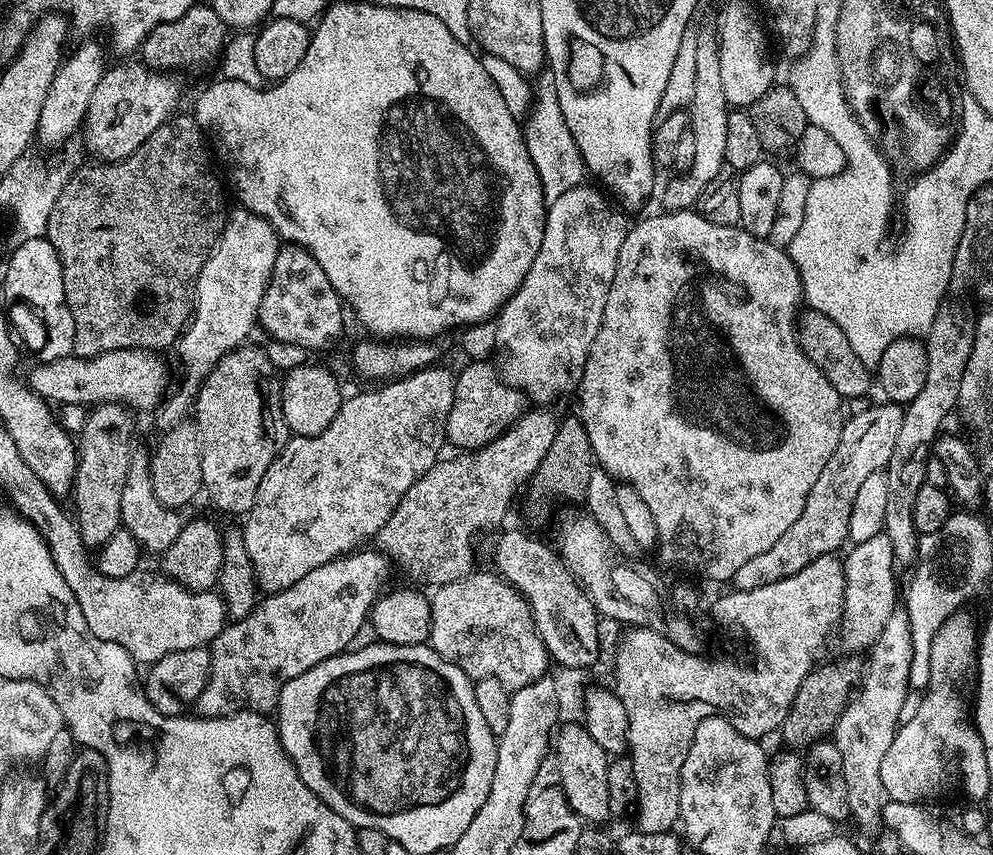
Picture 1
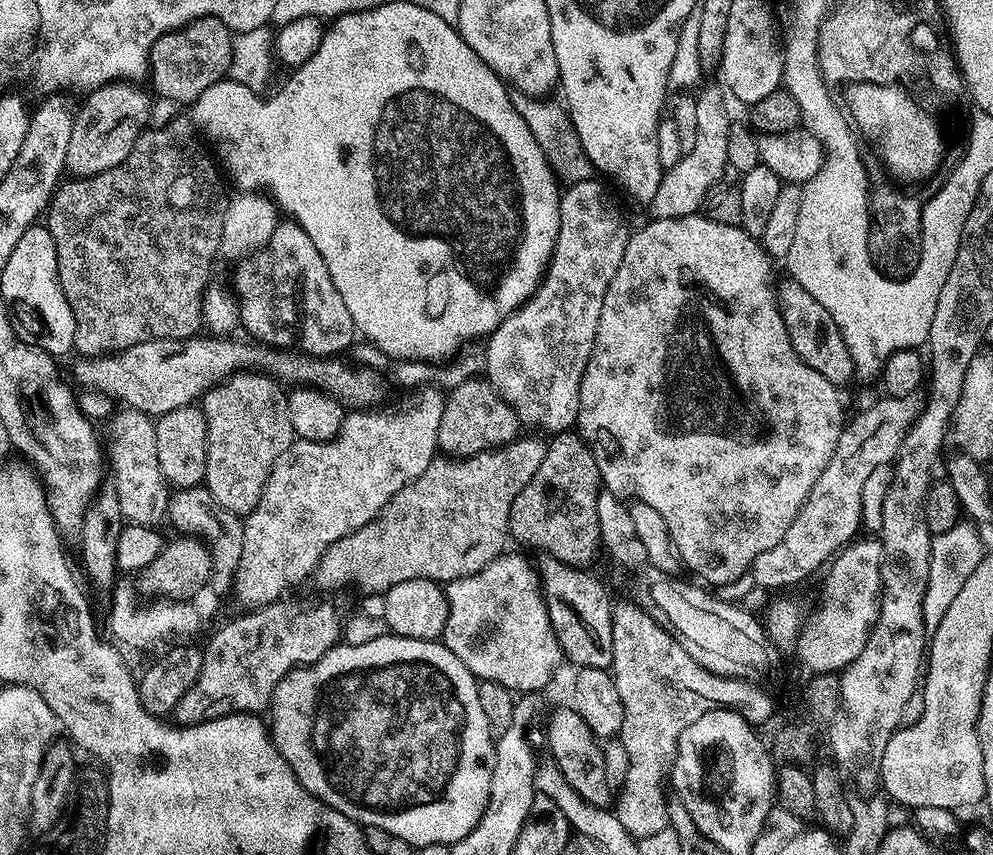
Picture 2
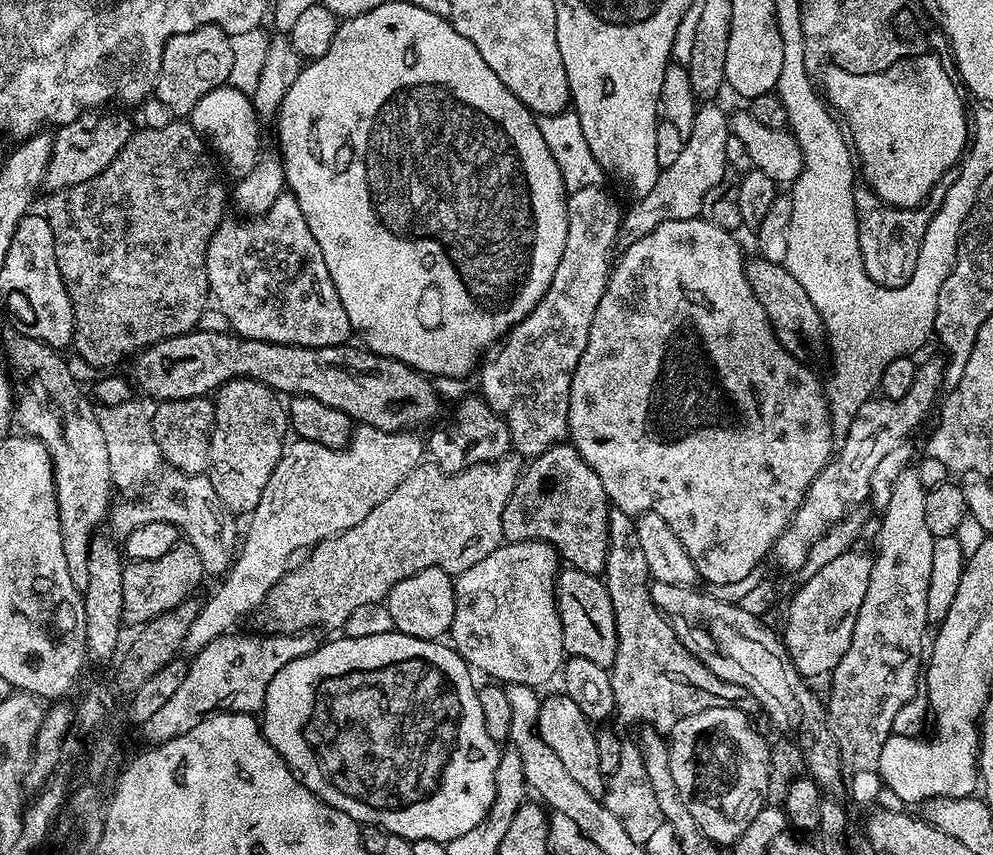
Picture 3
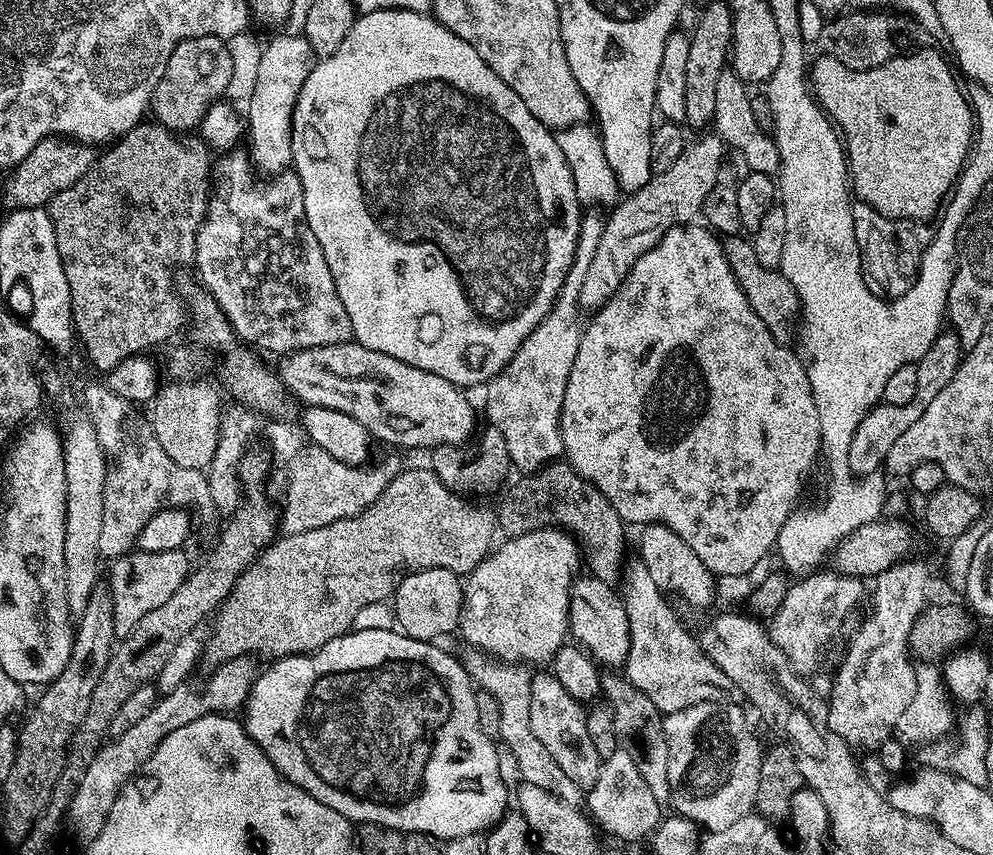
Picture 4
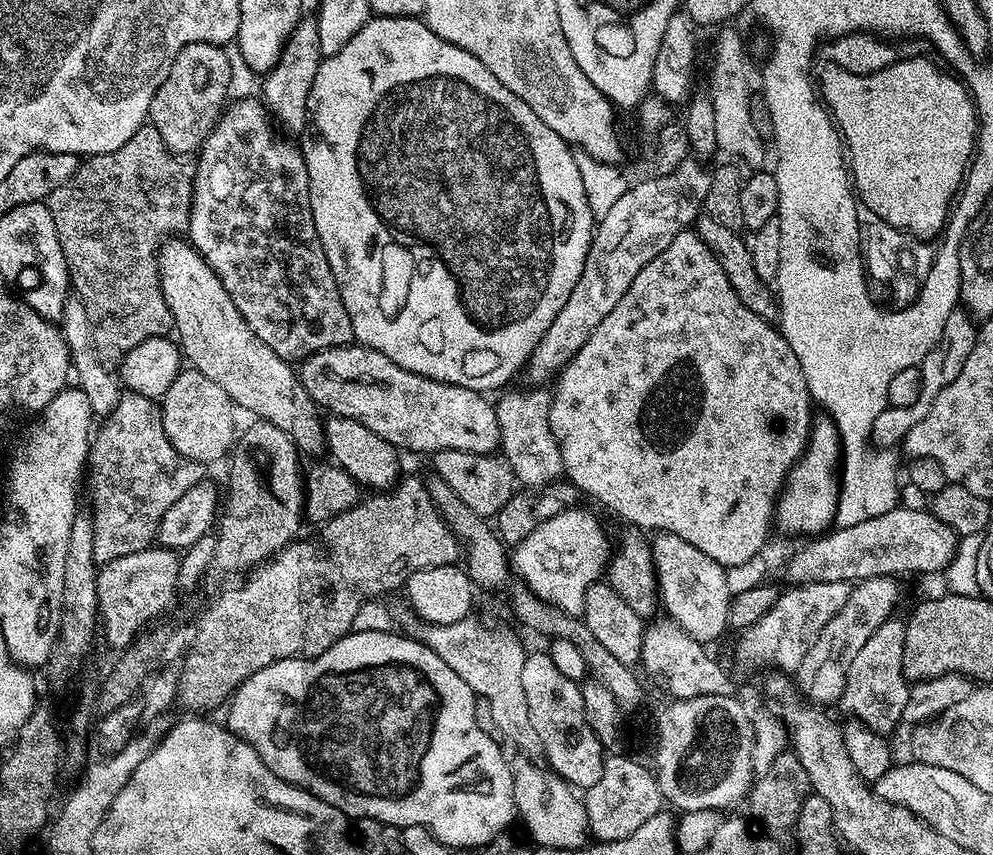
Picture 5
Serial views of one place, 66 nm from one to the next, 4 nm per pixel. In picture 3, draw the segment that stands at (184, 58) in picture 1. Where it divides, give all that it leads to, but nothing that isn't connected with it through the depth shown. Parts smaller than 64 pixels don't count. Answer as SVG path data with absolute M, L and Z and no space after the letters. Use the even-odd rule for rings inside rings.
M207 24L186 34L174 34L162 50L162 66L156 79L155 99L160 99L176 118L187 117L210 94L210 90L225 87L229 83L234 51L231 36L216 24Z

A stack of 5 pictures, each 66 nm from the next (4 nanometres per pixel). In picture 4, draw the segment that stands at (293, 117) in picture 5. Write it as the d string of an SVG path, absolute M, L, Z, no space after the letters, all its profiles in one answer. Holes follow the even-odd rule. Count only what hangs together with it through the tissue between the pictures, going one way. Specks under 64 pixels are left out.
M281 34L261 47L261 61L254 92L246 101L246 138L252 142L250 159L267 174L285 171L292 163L292 115L298 94L312 73L318 57L305 36Z

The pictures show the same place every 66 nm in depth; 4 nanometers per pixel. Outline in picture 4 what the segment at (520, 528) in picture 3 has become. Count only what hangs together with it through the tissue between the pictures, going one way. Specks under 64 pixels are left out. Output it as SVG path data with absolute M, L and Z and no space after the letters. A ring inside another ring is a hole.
M553 462L519 478L521 480L500 500L499 531L511 538L539 528L565 528L582 541L586 549L587 571L602 582L615 585L621 579L626 563L626 525L618 510L610 506L606 494L602 494L602 490L598 490L589 480L583 480L567 462Z

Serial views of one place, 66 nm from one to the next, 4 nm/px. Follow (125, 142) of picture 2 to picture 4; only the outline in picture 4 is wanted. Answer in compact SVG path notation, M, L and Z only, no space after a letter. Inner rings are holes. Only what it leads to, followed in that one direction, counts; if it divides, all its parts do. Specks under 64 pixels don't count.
M50 136L48 139L38 142L26 158L7 173L8 181L4 184L5 209L14 208L44 208L66 186L74 186L86 170L90 170L98 159L98 152L93 145L82 144L71 138Z

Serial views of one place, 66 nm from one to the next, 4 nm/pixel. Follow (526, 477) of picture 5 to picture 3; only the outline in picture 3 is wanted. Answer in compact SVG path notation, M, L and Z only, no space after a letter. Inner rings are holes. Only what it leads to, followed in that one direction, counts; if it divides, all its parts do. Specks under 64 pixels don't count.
M601 185L582 187L569 195L566 245L550 287L539 300L538 306L508 332L493 358L488 362L486 360L479 369L482 388L480 394L507 422L512 447L524 458L540 456L550 446L561 443L567 437L570 383L573 382L574 370L586 348L590 322L593 321L598 302L608 284L608 274L612 269L612 250L623 227L622 207L604 189Z

